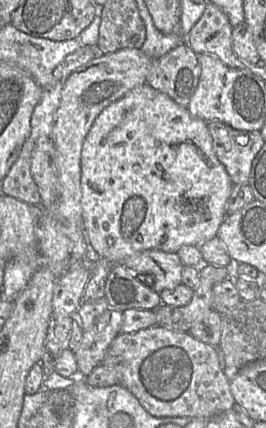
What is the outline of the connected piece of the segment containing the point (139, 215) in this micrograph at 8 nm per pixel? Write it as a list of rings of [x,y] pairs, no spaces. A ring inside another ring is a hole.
[[[147,83],[135,87],[104,108],[94,120],[83,142],[81,152],[82,223],[90,249],[97,256],[112,263],[122,263],[125,258],[149,249],[177,253],[184,245],[200,246],[203,242],[217,236],[219,227],[227,215],[225,206],[232,187],[233,183],[224,165],[218,160],[213,150],[207,122],[192,116],[187,108],[177,104],[168,95],[152,88]]]

